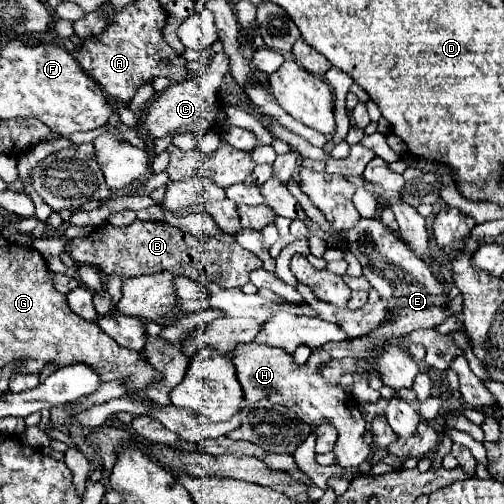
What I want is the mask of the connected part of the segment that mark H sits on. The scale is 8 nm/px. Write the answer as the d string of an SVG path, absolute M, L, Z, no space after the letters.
M241 343L235 347L235 351L231 351L231 357L237 367L239 383L245 391L245 405L253 405L257 401L261 401L263 397L271 399L273 405L283 405L289 409L297 405L295 413L305 423L317 427L317 425L325 425L325 421L329 421L329 425L333 425L337 429L339 437L337 437L333 453L335 453L335 463L339 467L357 471L359 465L369 459L371 447L365 445L365 441L363 441L365 419L359 413L357 403L353 405L353 401L345 395L341 385L327 383L317 371L317 367L321 363L331 359L327 353L315 351L315 353L311 353L309 361L303 367L297 367L293 357L283 349L275 349L275 347L259 345L259 343Z

